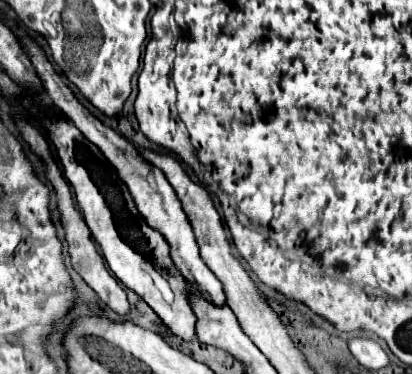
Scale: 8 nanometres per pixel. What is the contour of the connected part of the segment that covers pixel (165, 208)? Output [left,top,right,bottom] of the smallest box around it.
[20,37,224,305]

